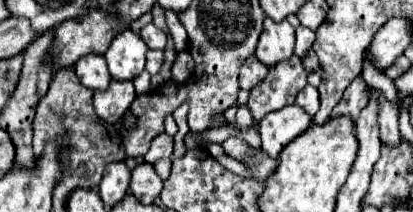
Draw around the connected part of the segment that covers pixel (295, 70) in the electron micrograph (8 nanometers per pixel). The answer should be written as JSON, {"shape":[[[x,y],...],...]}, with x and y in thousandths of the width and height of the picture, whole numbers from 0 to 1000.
{"shape":[[[719,259],[680,288],[676,307],[651,316],[642,382],[608,420],[598,476],[617,580],[627,580],[651,524],[671,524],[685,514],[695,486],[709,486],[714,439],[729,429],[738,401],[743,344]]]}

